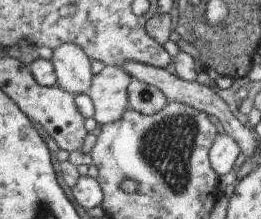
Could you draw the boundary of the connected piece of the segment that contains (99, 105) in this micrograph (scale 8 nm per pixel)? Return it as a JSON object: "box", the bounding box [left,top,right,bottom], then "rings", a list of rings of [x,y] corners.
{"box":[87,66,130,125],"rings":[[[104,66],[90,79],[87,95],[92,102],[92,119],[100,125],[120,119],[128,109],[126,87],[130,75],[118,66]]]}

